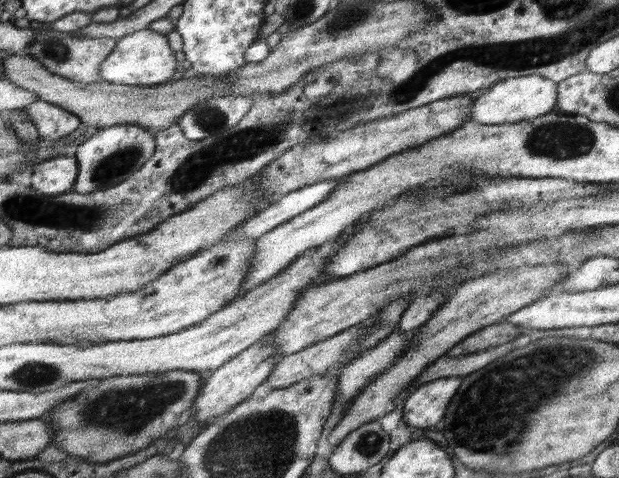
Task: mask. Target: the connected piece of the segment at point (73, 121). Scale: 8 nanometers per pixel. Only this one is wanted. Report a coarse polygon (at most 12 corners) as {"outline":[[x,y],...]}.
{"outline":[[38,99],[22,107],[41,139],[65,138],[79,127],[76,114]]}

